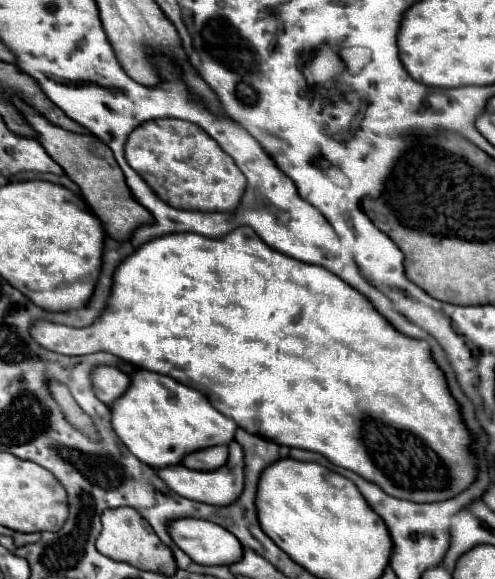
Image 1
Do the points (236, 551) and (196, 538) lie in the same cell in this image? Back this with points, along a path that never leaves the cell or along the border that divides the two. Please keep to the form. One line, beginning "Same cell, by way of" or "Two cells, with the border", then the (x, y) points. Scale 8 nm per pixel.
Same cell, by way of (216, 543)

